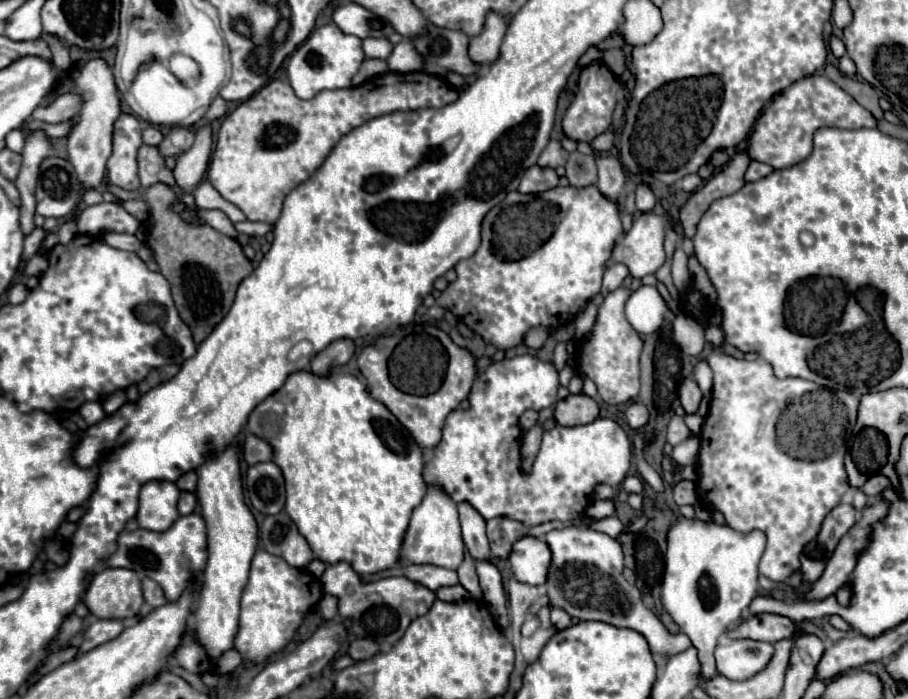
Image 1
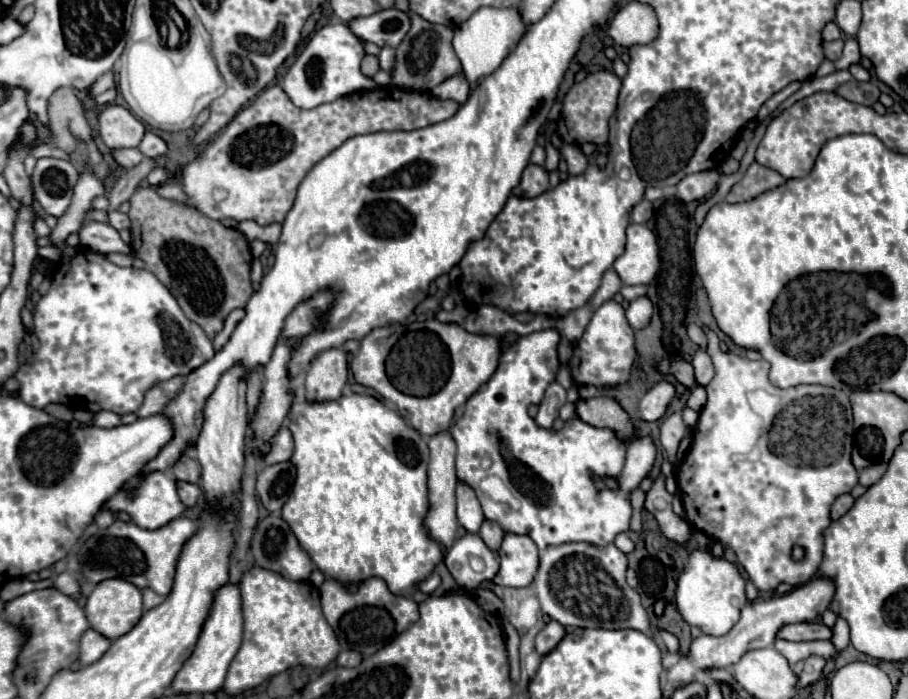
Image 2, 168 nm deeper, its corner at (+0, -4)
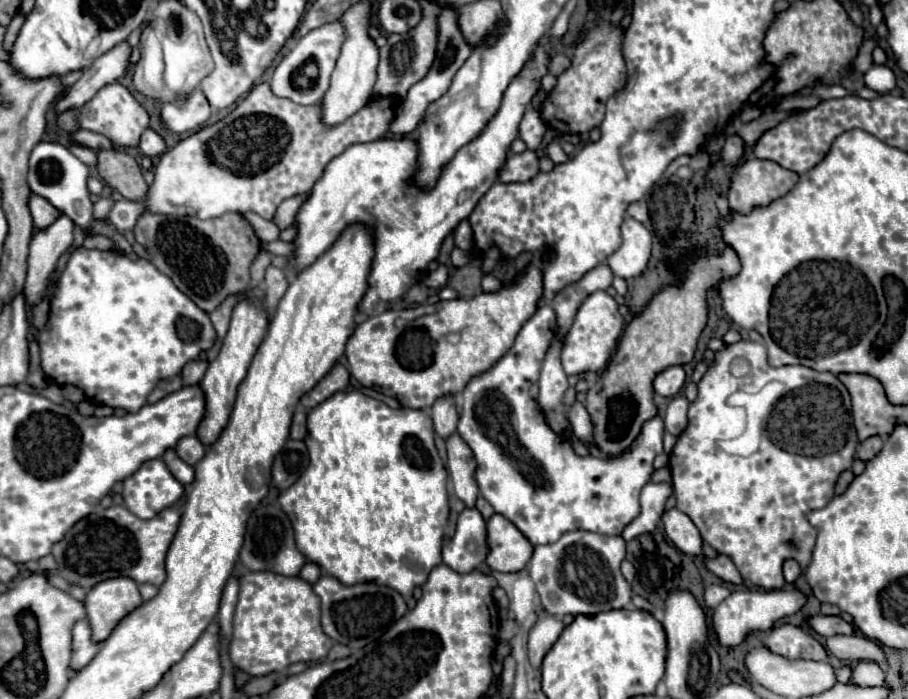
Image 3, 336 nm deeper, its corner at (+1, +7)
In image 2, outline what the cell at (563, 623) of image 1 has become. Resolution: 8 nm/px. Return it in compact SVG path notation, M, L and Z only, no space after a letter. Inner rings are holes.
M549 621L547 625L545 625L545 629L537 635L537 639L535 639L535 651L543 657L543 655L547 655L561 639L563 639L563 635L565 635L565 627L561 625L561 623L555 623L555 621Z

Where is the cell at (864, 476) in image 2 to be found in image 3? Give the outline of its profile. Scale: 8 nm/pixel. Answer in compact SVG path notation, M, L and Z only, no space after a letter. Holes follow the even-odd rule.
M870 436L870 438L866 438L864 442L858 444L858 452L856 454L858 454L860 460L868 462L878 454L878 448L882 448L882 438L880 436Z

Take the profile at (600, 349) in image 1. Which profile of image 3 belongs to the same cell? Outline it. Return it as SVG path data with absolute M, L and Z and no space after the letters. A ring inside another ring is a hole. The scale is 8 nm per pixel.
M592 292L590 296L586 296L564 338L564 348L562 348L564 372L580 374L586 370L590 370L590 372L602 370L608 364L622 330L624 330L624 320L620 316L618 304L614 302L612 296L608 296L606 292Z

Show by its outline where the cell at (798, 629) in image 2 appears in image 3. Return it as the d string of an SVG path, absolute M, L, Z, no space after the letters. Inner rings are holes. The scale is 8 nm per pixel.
M814 616L814 618L810 618L810 626L818 632L818 634L822 634L822 636L836 636L836 634L846 634L846 636L850 636L850 634L854 634L856 630L854 630L854 626L852 624L848 624L846 620L842 620L840 616Z

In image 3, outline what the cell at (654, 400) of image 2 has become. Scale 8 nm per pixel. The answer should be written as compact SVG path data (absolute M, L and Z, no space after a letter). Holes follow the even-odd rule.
M670 366L662 374L656 376L656 380L654 380L656 394L660 394L660 396L676 396L680 392L680 388L684 386L684 380L686 380L684 368L682 366Z

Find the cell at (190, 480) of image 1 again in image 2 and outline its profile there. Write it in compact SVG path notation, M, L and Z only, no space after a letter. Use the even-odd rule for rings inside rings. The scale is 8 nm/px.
M183 455L171 469L171 475L177 481L187 481L187 483L199 483L201 477L201 467L193 455Z

